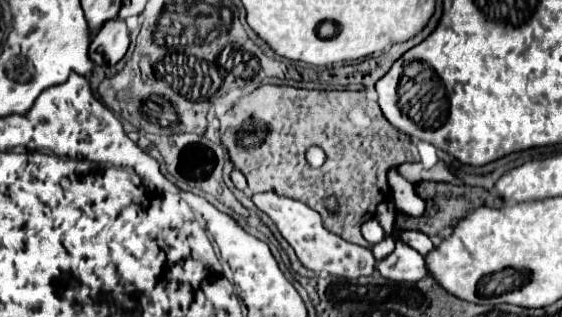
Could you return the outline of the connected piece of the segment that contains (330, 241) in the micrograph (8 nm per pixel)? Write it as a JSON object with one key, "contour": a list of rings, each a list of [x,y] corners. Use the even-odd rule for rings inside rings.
{"contour":[[[266,191],[266,193],[254,193],[252,195],[254,205],[264,211],[280,229],[282,237],[292,245],[292,249],[296,251],[298,259],[302,261],[302,265],[310,271],[328,271],[332,275],[340,275],[340,277],[362,277],[362,275],[372,275],[374,273],[374,255],[372,251],[348,243],[338,235],[330,235],[324,225],[322,219],[316,211],[312,211],[308,205],[290,199],[290,197],[282,197],[276,195],[274,191]]]}

